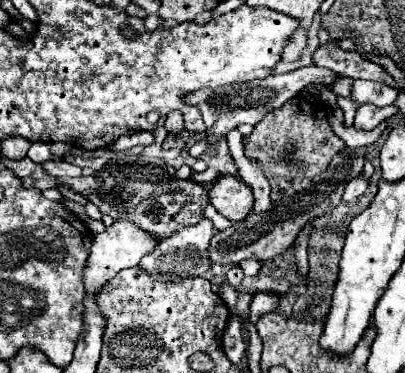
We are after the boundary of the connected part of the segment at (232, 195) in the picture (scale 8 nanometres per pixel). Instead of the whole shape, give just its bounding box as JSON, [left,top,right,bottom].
[209,174,253,220]

